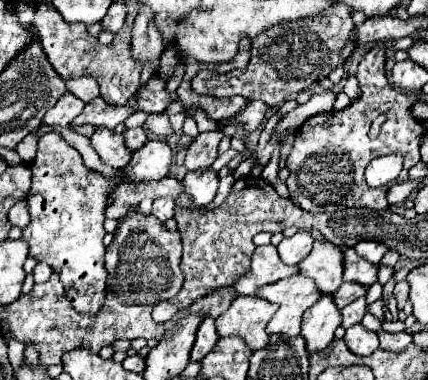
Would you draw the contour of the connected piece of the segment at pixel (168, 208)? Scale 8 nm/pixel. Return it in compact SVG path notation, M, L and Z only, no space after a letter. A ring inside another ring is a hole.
M170 197L156 199L156 201L154 201L154 205L152 205L152 215L154 215L158 221L166 223L168 219L172 219L172 217L174 217L174 201L172 201Z

